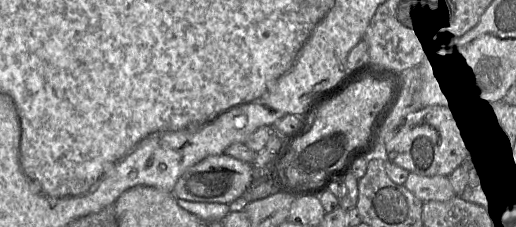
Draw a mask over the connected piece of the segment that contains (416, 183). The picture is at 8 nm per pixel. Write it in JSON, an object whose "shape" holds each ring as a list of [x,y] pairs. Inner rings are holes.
{"shape":[[[410,172],[404,186],[422,202],[430,200],[447,201],[455,197],[448,176],[422,176]]]}

